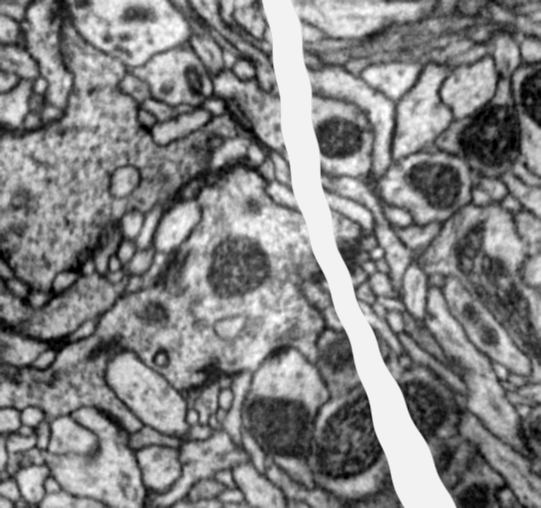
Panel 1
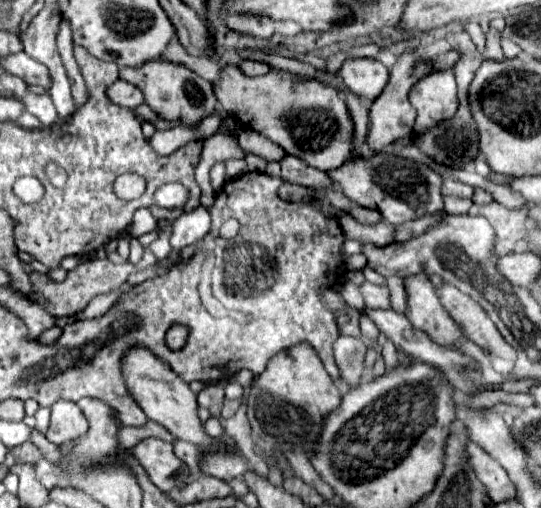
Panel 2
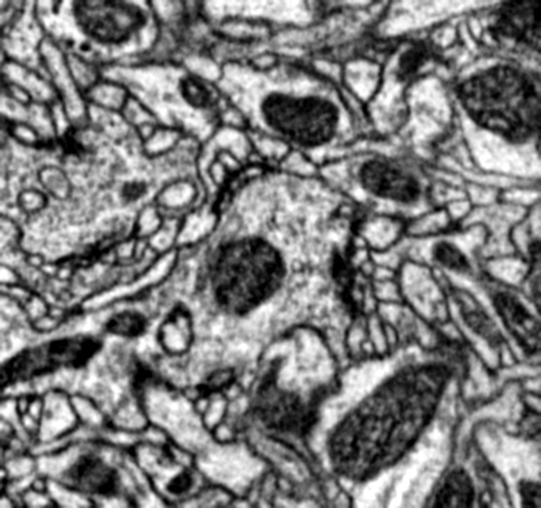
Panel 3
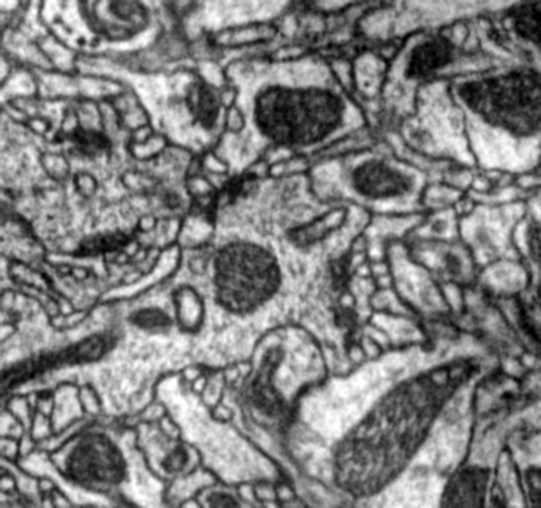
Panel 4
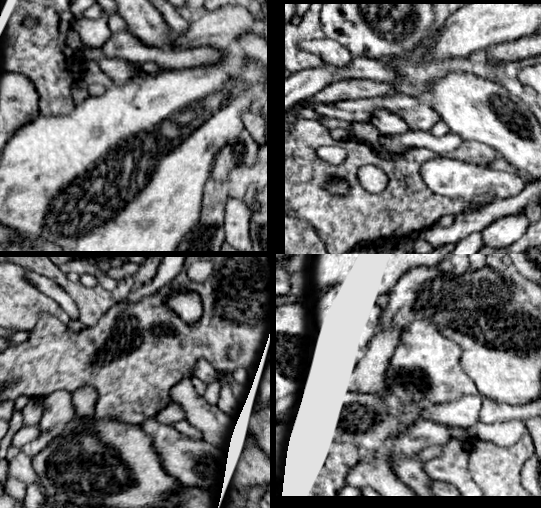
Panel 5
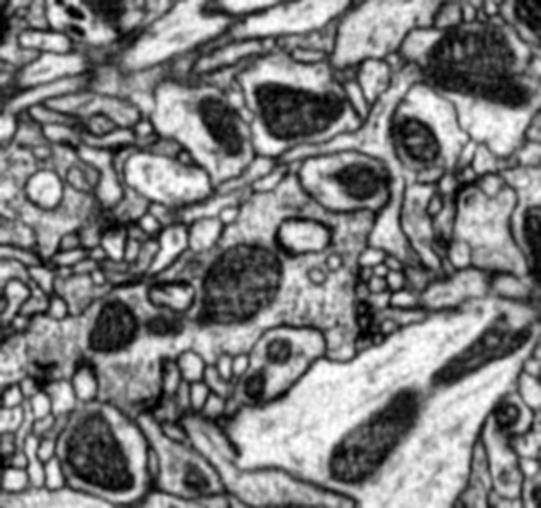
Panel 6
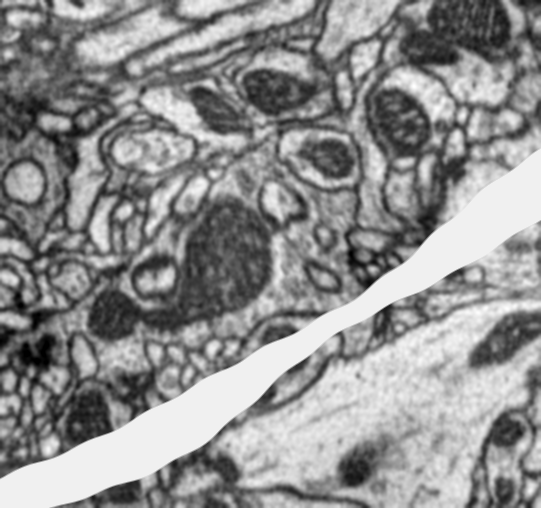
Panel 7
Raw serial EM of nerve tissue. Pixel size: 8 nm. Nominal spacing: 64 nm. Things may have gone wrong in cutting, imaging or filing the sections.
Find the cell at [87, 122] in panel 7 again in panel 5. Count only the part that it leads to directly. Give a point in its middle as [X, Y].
[387, 123]

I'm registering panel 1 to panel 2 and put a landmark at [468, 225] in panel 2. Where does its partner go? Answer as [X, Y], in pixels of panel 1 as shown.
[489, 224]

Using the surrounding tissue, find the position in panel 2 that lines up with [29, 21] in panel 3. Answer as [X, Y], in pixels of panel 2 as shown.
[46, 15]

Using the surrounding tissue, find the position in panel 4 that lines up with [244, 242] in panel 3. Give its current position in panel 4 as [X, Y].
[238, 246]

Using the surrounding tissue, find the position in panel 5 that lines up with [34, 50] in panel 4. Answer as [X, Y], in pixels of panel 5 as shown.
[316, 56]

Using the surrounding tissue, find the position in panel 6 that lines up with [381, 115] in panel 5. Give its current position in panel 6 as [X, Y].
[94, 112]

